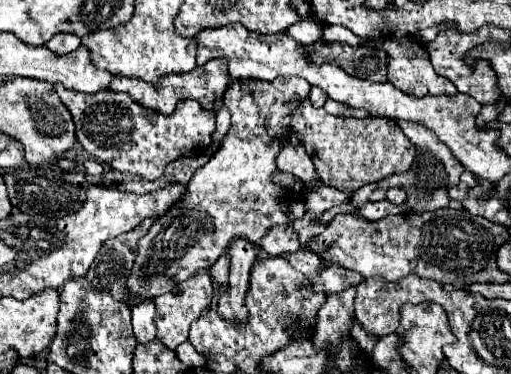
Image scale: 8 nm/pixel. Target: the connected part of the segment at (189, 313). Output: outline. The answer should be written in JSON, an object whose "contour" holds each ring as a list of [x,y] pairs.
{"contour":[[[201,269],[187,281],[175,285],[175,289],[171,289],[169,293],[159,295],[155,299],[155,303],[157,303],[157,315],[155,315],[157,339],[161,343],[165,343],[169,349],[177,349],[177,345],[187,341],[191,321],[195,321],[203,311],[207,311],[207,307],[211,307],[211,299],[213,299],[213,287],[211,287],[211,279],[205,269]]]}

